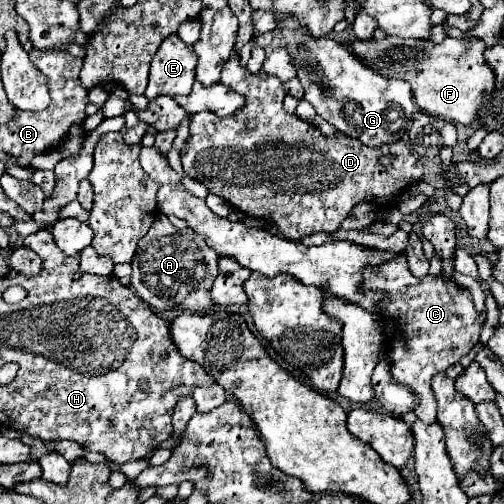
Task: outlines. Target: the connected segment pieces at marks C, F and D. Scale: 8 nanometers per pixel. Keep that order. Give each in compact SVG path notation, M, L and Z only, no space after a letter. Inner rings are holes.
M399 253L395 257L399 257L399 259L387 261L387 263L377 265L377 267L367 265L363 269L363 291L383 293L383 299L377 303L377 309L379 309L379 314L383 315L381 319L384 320L383 329L387 346L387 359L391 363L393 381L409 387L417 395L419 403L413 411L421 421L435 421L437 405L435 405L435 397L431 393L431 379L439 371L445 371L447 367L459 363L459 359L465 357L479 343L479 331L481 331L479 317L481 317L481 313L475 309L471 291L467 287L455 285L455 283L451 283L451 279L447 279L443 275L427 273L427 277L415 277L407 265L407 255Z
M385 37L383 41L359 41L353 39L353 53L375 69L375 73L387 79L401 79L411 85L415 103L429 115L443 121L473 125L479 121L479 111L487 105L495 89L495 71L483 57L481 39L453 39L445 37L443 43L435 45L425 39L399 39Z
M235 53L223 67L219 81L241 93L245 107L227 117L215 113L195 113L191 117L189 139L181 149L183 171L241 213L275 223L287 239L299 241L318 232L335 233L353 205L361 201L395 207L407 185L423 177L421 159L415 157L403 141L367 147L359 139L343 133L325 137L311 123L287 113L283 109L285 91L281 81L263 71L251 75L239 65ZM385 149L397 155L389 167L377 161ZM235 179L261 181L235 185Z

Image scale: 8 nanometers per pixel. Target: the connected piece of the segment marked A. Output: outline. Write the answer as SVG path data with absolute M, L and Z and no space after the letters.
M159 215L147 235L139 241L135 261L131 261L131 287L159 315L177 313L211 313L215 307L211 299L211 285L217 277L217 255L207 249L203 237L193 229L175 229L165 215Z

